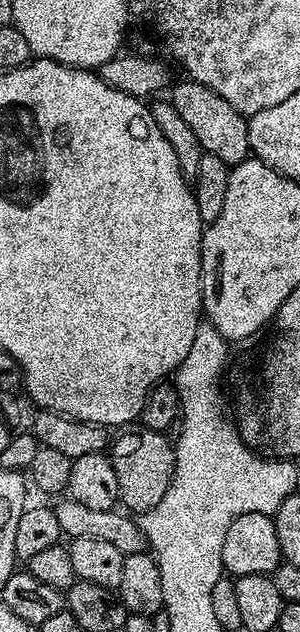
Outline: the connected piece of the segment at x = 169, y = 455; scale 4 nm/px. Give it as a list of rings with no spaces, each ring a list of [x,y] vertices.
[[[141,423],[123,428],[119,433],[122,434],[115,436],[108,446],[112,471],[116,471],[118,500],[123,506],[127,505],[125,508],[131,514],[141,515],[156,507],[160,499],[164,499],[164,491],[168,491],[172,483],[174,446],[166,433],[149,429]]]

